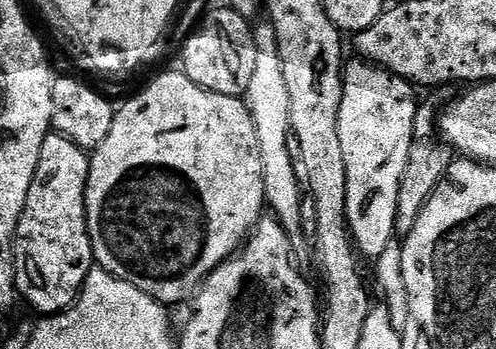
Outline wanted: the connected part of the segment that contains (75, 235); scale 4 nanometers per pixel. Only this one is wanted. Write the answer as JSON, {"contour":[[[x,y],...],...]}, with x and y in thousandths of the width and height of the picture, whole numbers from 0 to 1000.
{"contour":[[[101,381],[85,404],[85,450],[52,564],[52,599],[32,659],[32,828],[42,860],[48,857],[83,905],[117,903],[135,891],[169,831],[173,794],[190,762],[185,739],[185,682],[177,665],[177,613],[169,585],[169,556],[177,527],[179,436],[165,430],[149,404],[129,387]]]}

